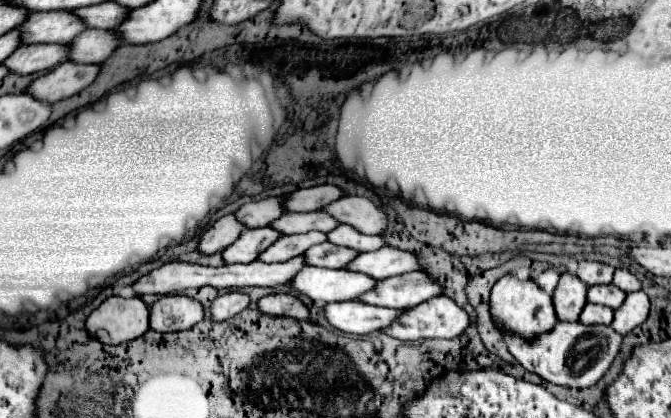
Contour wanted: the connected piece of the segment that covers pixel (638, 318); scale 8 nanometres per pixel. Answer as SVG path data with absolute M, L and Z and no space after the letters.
M639 289L633 293L627 293L627 299L619 309L615 309L613 317L613 329L627 335L637 325L641 325L649 315L649 297Z

